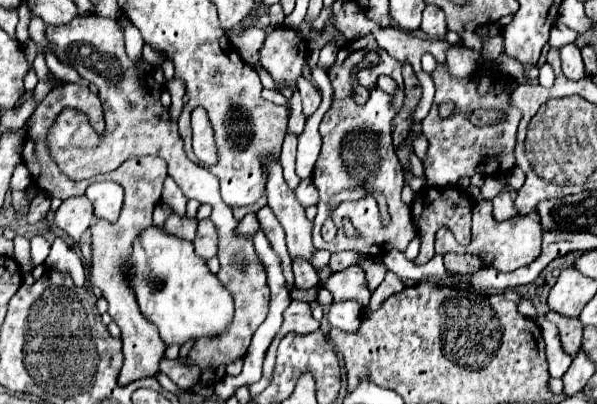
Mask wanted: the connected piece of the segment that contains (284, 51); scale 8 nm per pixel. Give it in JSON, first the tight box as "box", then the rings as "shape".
{"box":[260,27,306,85],"shape":[[[278,27],[266,33],[260,57],[262,67],[272,75],[276,85],[280,85],[280,81],[296,85],[296,79],[302,75],[302,65],[306,63],[306,53],[306,41],[296,31]]]}

